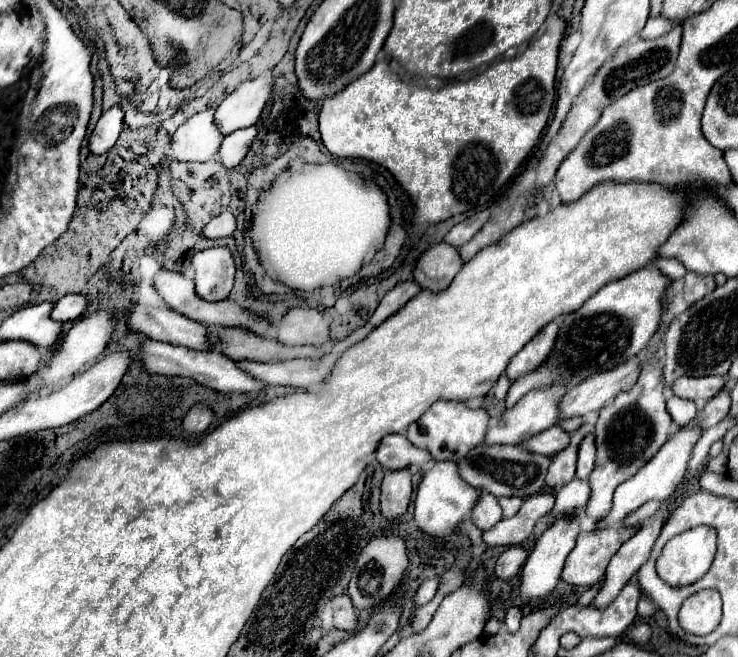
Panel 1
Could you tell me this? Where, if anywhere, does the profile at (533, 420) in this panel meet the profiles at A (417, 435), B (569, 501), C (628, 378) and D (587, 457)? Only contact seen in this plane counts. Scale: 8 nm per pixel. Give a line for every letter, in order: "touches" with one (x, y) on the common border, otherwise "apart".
A: touches (486, 433)
B: apart
C: touches (559, 403)
D: apart

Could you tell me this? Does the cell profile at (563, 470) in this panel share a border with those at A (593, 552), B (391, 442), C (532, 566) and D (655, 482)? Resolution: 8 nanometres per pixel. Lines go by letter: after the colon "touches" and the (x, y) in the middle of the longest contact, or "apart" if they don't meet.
A: apart
B: apart
C: apart
D: apart

